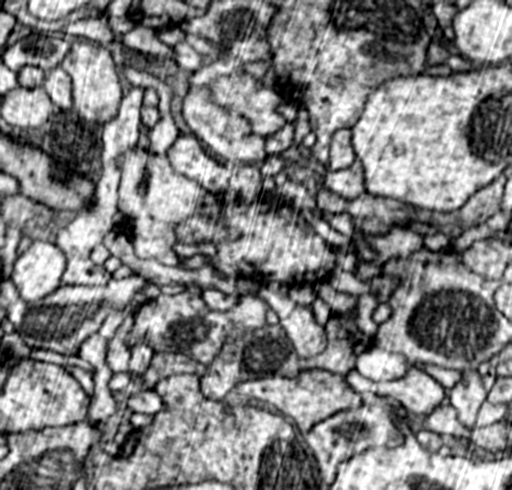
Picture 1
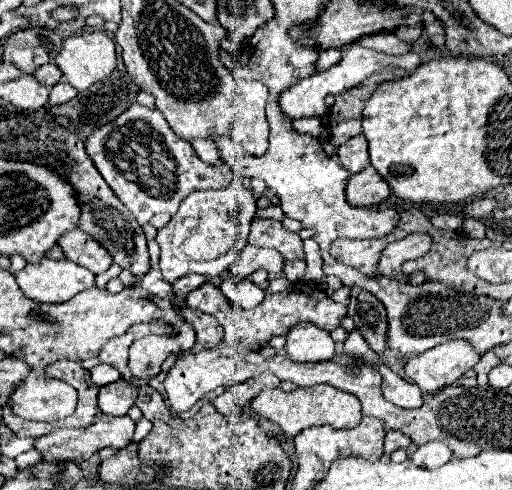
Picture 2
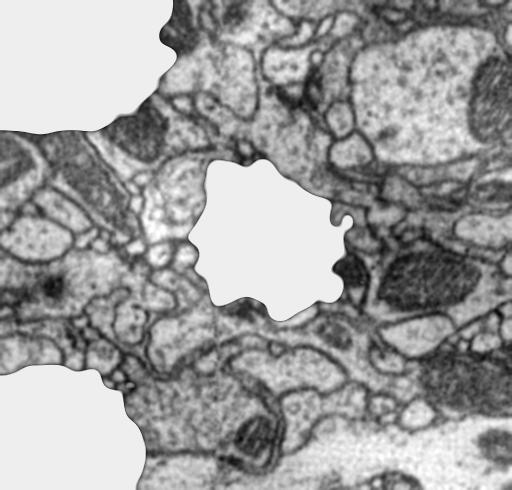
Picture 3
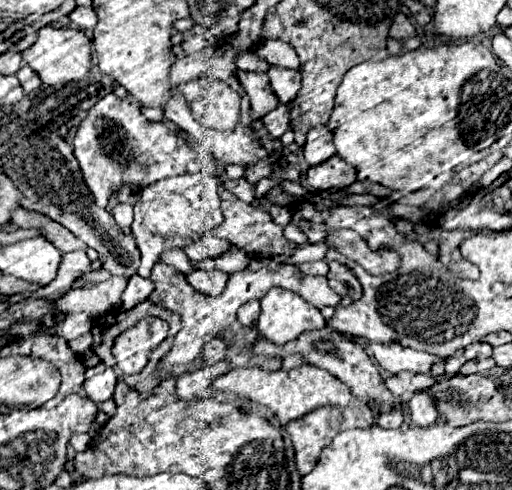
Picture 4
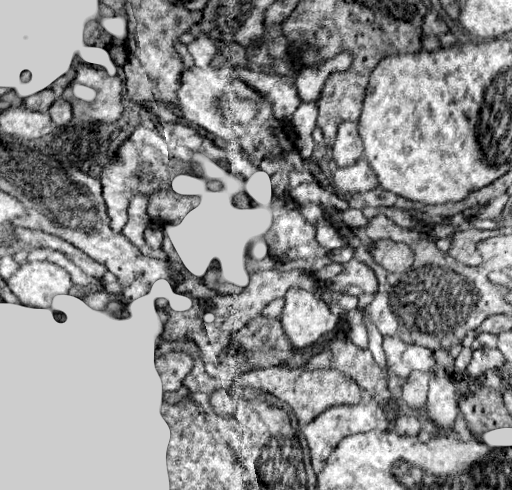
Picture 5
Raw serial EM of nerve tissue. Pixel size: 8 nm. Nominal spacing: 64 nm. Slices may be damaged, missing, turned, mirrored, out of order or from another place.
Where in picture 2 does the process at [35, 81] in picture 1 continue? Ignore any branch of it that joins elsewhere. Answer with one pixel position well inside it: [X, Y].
[49, 75]

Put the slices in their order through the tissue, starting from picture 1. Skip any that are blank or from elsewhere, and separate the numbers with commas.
1, 5, 4, 3, 2

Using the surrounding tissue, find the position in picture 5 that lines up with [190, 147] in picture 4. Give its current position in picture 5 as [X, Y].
[218, 148]

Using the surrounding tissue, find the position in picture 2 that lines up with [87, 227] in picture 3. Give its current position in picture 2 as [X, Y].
[102, 266]

